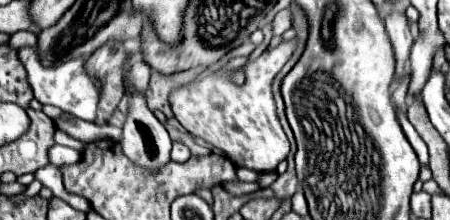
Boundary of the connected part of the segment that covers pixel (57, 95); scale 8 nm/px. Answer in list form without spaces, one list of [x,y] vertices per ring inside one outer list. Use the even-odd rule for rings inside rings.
[[[38,45],[20,49],[18,57],[20,57],[20,61],[26,67],[28,83],[32,87],[32,93],[42,105],[54,105],[54,107],[60,107],[66,113],[72,113],[78,119],[96,121],[96,111],[98,111],[98,101],[100,101],[100,85],[86,71],[86,67],[84,67],[86,65],[86,57],[70,59],[68,63],[62,63],[62,65],[56,65],[56,67],[44,67],[40,63]]]

